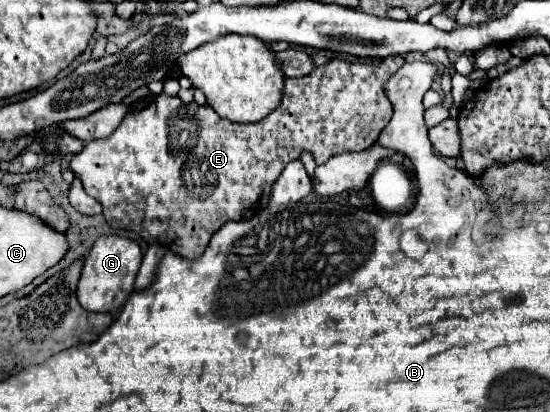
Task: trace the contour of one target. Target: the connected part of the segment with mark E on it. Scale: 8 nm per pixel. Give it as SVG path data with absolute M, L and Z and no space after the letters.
M387 56L381 60L381 64L373 66L373 64L353 64L353 62L343 62L343 60L331 60L329 64L325 66L317 66L309 76L301 76L301 78L287 78L285 80L285 92L283 92L283 100L279 104L277 110L273 110L265 120L261 122L255 122L255 124L235 124L235 122L229 122L225 118L221 118L211 106L199 106L193 102L189 104L183 104L179 100L179 96L169 96L165 92L161 92L147 108L135 112L135 114L127 114L123 118L123 122L119 124L119 128L109 136L109 138L103 138L103 140L93 140L89 144L83 146L83 152L75 154L73 160L71 160L71 170L77 178L83 180L83 188L87 190L89 196L97 198L103 206L103 216L107 220L107 224L111 228L125 228L125 230L133 230L137 232L145 242L149 244L163 244L167 246L169 250L173 250L175 254L183 256L183 258L199 258L207 244L209 244L209 238L213 236L213 232L217 232L225 222L231 222L231 220L247 220L247 218L253 218L257 212L261 212L267 204L269 204L269 194L271 194L271 186L273 182L279 178L281 170L293 162L293 160L299 160L301 152L311 152L315 162L317 164L325 164L331 156L335 154L341 154L341 152L351 152L351 150L367 150L369 146L373 146L381 134L381 130L389 124L391 120L391 114L393 114L393 108L391 108L391 102L387 100L385 96L385 82L387 78L391 78L391 74L397 72L397 68L401 68L405 64L403 56Z

